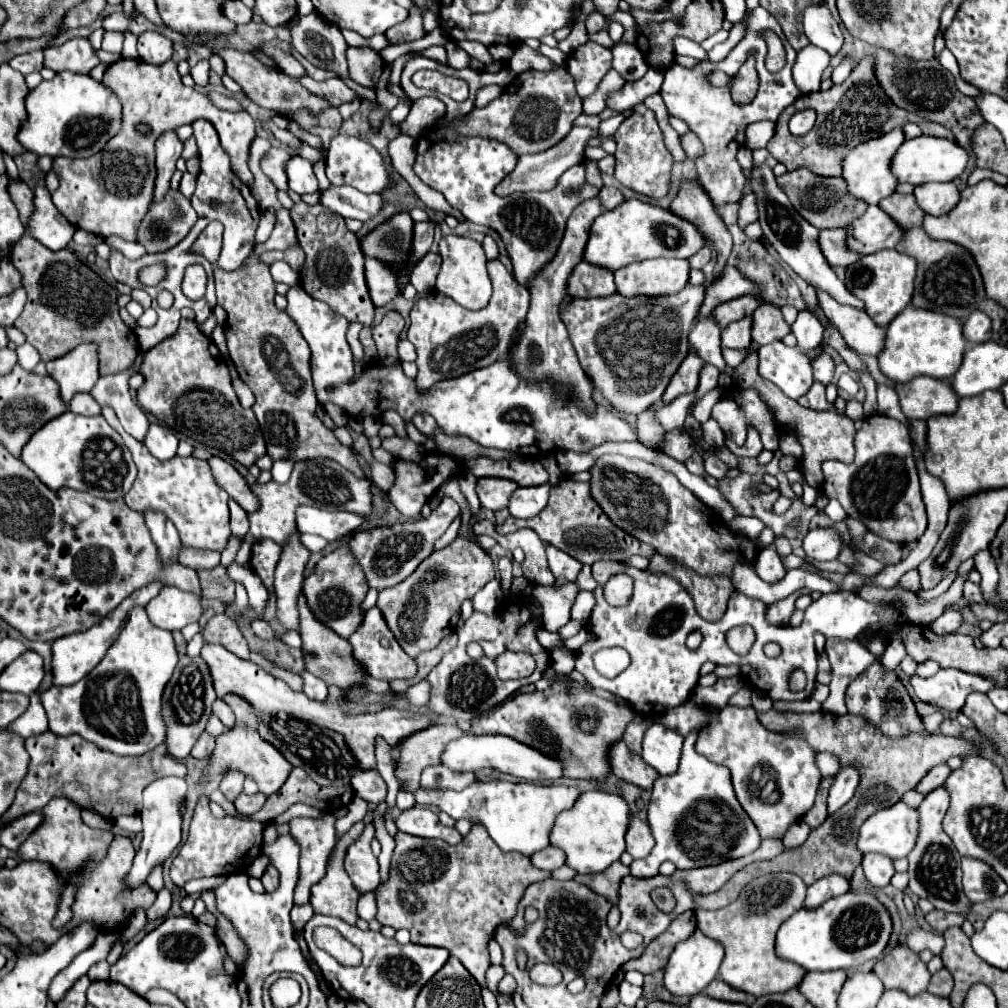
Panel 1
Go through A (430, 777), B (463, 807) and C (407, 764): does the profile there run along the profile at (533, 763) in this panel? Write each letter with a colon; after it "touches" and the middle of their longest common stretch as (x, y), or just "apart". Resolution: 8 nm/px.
A: touches (455, 770)
B: touches (527, 780)
C: touches (446, 744)

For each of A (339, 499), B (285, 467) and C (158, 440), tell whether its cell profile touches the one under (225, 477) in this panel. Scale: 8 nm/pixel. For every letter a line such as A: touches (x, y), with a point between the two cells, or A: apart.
A: touches (255, 498)
B: apart
C: apart

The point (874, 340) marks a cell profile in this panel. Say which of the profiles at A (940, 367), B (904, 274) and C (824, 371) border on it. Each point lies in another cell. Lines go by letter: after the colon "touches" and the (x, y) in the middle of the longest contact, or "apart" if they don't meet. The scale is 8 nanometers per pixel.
A: touches (883, 342)
B: touches (873, 320)
C: apart

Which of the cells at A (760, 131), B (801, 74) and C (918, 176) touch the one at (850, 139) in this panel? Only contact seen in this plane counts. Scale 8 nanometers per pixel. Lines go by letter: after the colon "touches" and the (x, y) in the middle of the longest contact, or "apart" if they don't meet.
A: touches (772, 134)
B: touches (810, 92)
C: touches (938, 136)

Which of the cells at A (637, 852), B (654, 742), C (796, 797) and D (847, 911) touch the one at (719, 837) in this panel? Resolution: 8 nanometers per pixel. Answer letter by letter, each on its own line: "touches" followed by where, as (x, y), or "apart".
A: touches (653, 845)
B: touches (678, 761)
C: touches (731, 782)
D: apart

